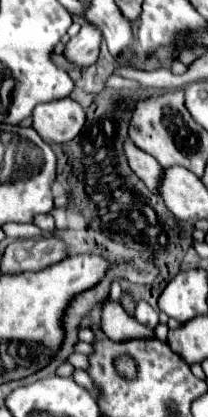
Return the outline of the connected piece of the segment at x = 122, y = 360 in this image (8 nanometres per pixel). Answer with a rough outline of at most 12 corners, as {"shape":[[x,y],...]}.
{"shape":[[117,357],[117,373],[129,379],[137,377],[133,357]]}

